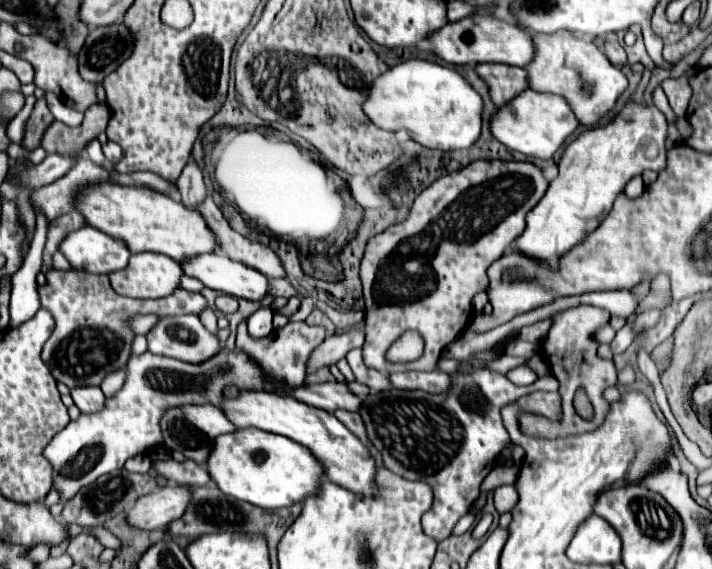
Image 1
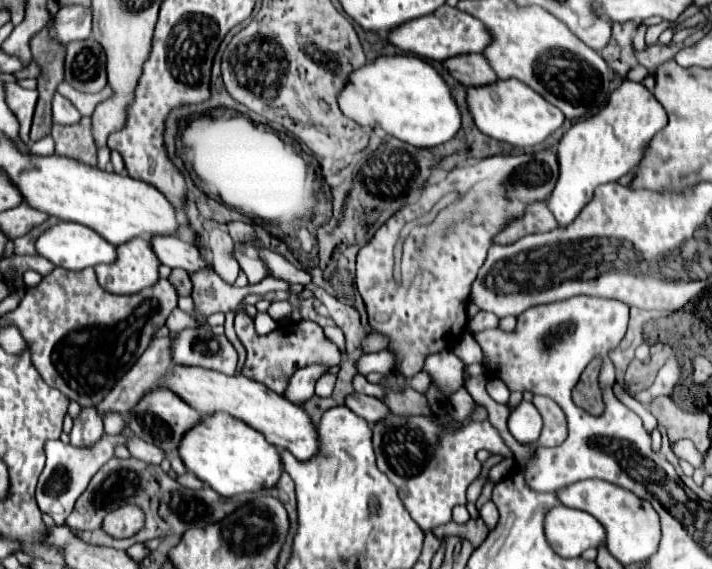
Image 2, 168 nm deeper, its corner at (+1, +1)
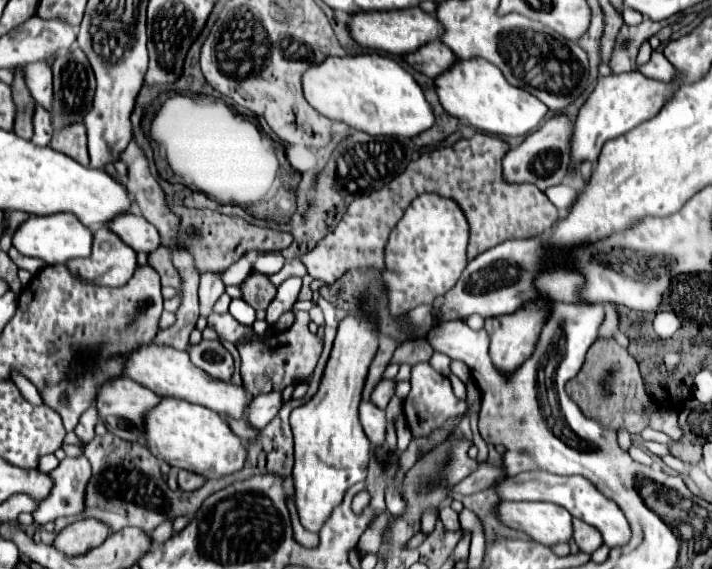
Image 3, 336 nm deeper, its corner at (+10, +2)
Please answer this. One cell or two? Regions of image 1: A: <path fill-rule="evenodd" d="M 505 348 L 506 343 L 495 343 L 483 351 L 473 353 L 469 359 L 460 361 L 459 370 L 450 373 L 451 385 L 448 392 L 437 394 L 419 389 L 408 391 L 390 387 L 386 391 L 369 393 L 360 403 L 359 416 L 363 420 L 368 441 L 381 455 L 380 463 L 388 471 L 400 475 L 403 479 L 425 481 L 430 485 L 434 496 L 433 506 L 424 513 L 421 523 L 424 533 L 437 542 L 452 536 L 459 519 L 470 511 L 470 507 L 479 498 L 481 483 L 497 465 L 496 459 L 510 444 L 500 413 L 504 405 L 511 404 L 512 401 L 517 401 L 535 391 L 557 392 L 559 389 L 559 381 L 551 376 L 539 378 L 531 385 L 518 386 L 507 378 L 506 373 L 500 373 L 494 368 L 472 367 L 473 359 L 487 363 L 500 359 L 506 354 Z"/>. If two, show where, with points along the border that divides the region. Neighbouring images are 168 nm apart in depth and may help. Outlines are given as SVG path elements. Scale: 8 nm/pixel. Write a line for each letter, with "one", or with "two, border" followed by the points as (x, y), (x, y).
A: one

